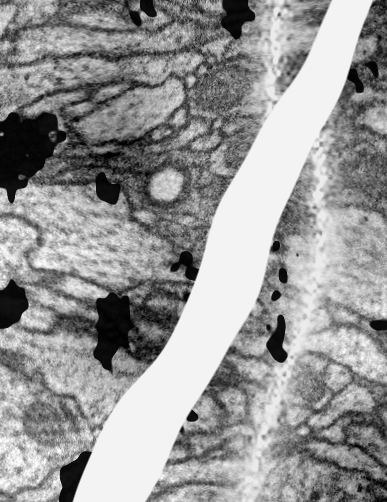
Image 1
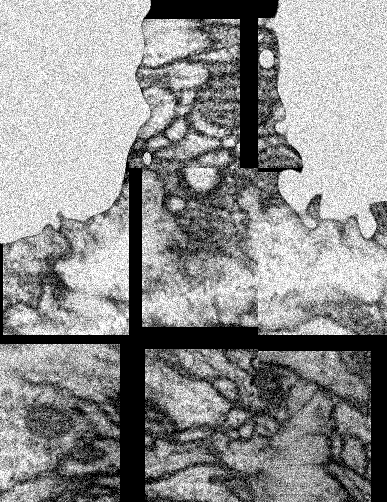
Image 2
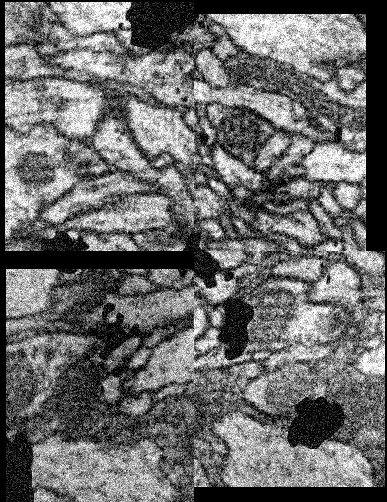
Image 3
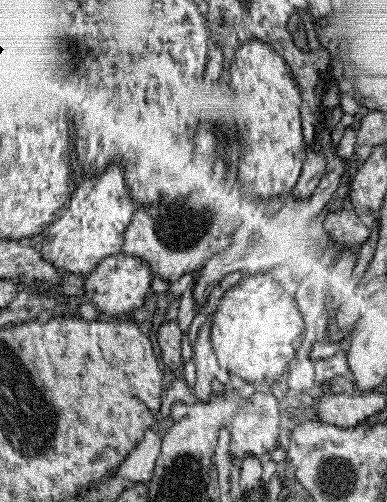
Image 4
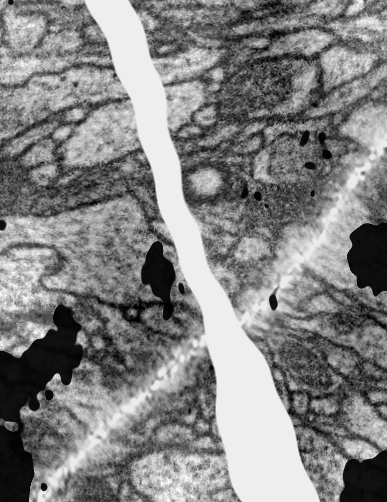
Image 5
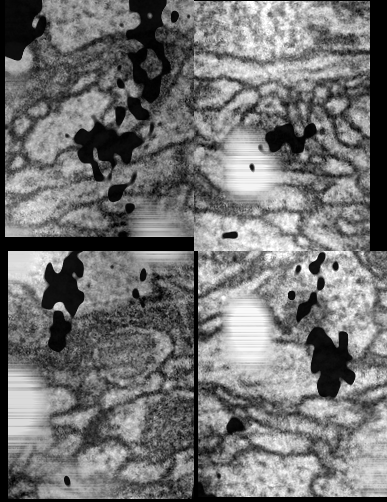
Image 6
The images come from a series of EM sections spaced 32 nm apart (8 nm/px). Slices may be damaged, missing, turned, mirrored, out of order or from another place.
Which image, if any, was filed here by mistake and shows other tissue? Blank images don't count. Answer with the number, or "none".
4

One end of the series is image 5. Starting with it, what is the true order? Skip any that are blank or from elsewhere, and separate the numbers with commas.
5, 1, 6, 2, 3

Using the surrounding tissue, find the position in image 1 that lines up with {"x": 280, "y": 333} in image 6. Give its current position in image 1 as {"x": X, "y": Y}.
{"x": 65, "y": 401}

